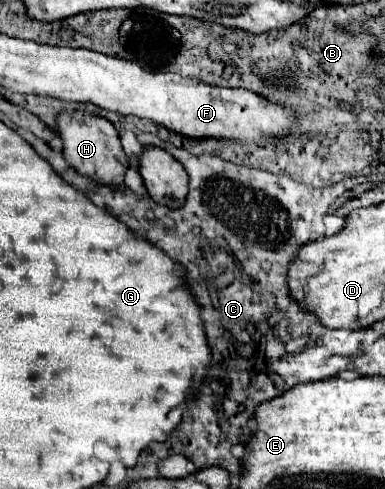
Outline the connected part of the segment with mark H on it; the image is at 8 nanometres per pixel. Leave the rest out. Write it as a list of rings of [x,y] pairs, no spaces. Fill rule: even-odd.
[[[70,111],[70,113],[58,113],[56,117],[58,125],[58,137],[62,139],[62,153],[64,159],[82,175],[92,177],[94,181],[102,181],[112,187],[124,185],[124,173],[128,169],[128,157],[120,145],[118,131],[114,125],[98,117],[94,113],[80,113],[80,111]]]

